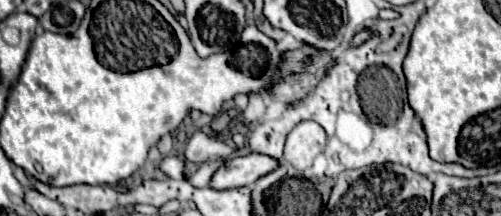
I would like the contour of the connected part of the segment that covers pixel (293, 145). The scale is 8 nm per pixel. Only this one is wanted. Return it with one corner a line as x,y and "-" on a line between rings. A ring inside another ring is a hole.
300,122
286,138
284,158
296,170
308,168
314,158
324,150
326,132
316,122

